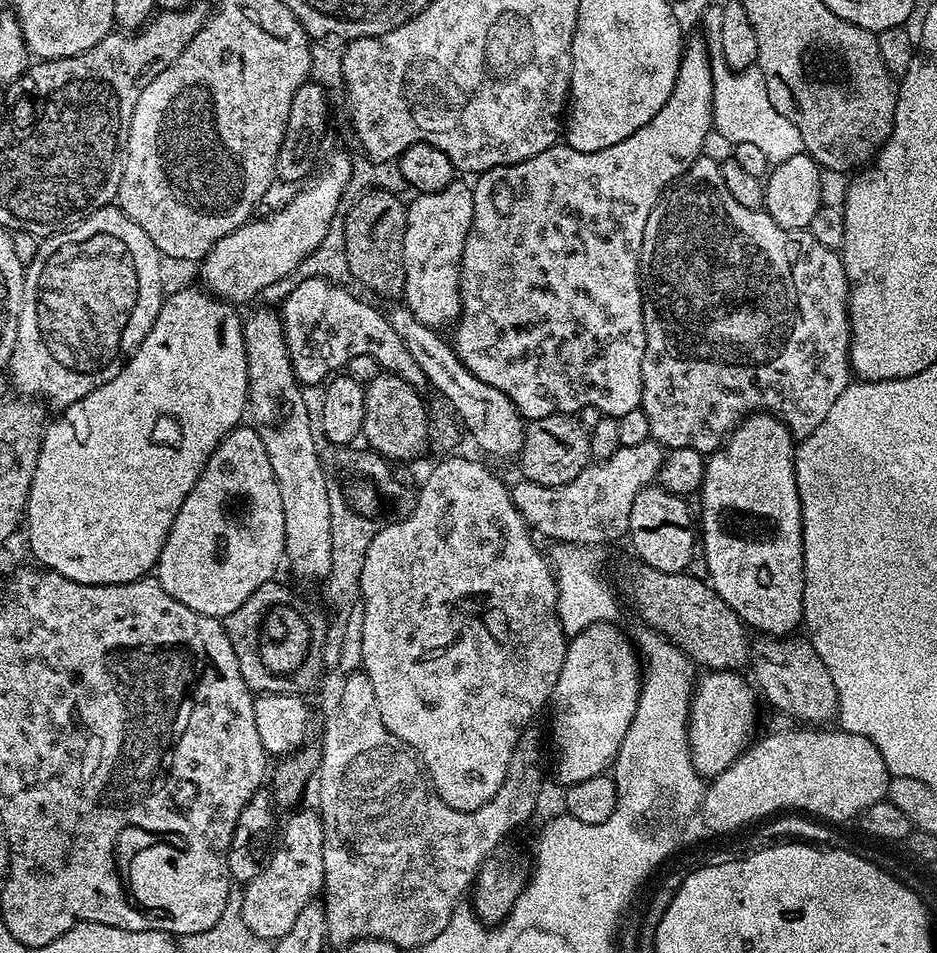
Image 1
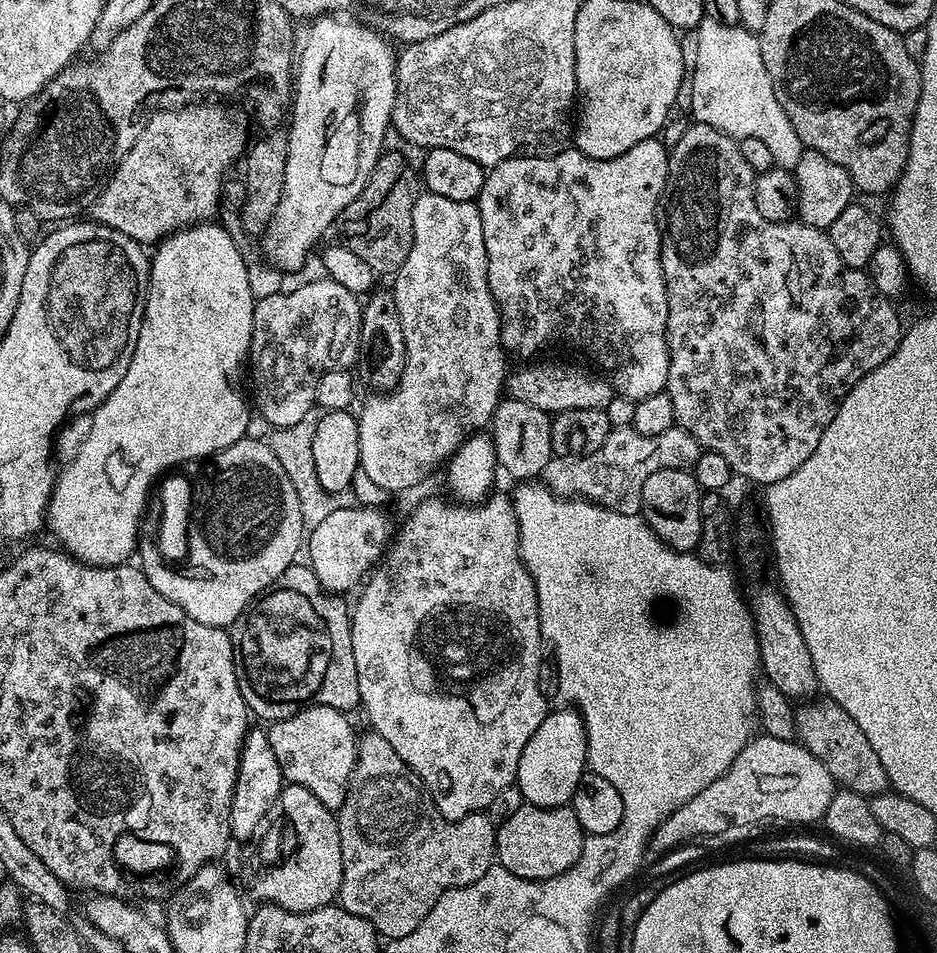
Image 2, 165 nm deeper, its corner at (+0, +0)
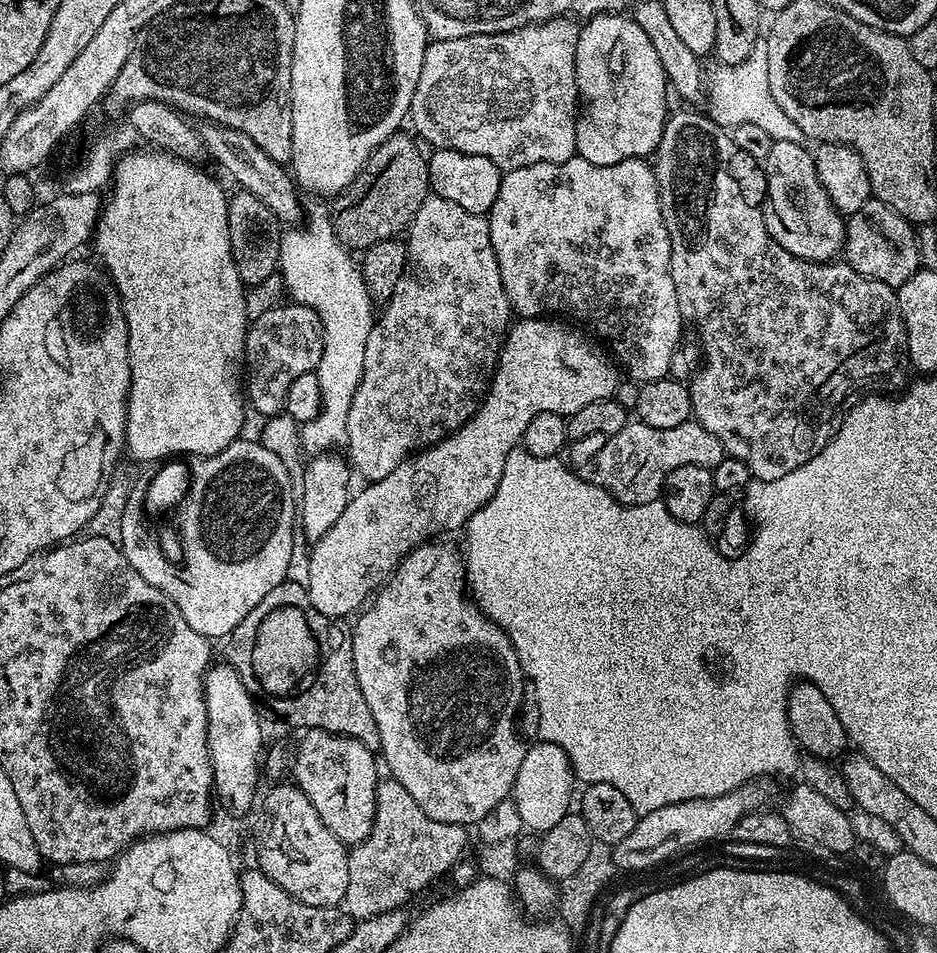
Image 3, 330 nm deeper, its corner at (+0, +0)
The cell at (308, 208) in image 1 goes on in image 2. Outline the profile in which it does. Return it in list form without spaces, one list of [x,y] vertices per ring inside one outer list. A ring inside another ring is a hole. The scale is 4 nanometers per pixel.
[[[329,14],[319,17],[311,25],[312,29],[308,32],[308,41],[303,41],[302,47],[298,52],[298,63],[294,68],[294,95],[290,101],[290,123],[287,125],[288,133],[288,157],[286,158],[286,182],[282,190],[282,198],[278,202],[278,206],[274,210],[274,214],[270,218],[268,228],[265,230],[262,243],[264,243],[264,256],[276,268],[285,268],[286,271],[292,272],[295,268],[300,268],[308,260],[308,255],[312,252],[312,247],[319,242],[324,236],[324,231],[328,227],[335,225],[340,219],[342,210],[346,210],[346,206],[350,206],[350,202],[354,202],[354,198],[358,198],[358,194],[362,194],[362,190],[366,186],[366,182],[370,178],[370,174],[374,170],[374,166],[378,162],[380,153],[385,151],[384,135],[390,132],[392,122],[392,111],[394,110],[394,102],[396,101],[396,57],[397,53],[392,52],[393,45],[376,29],[361,24],[356,18],[341,18],[336,14]]]

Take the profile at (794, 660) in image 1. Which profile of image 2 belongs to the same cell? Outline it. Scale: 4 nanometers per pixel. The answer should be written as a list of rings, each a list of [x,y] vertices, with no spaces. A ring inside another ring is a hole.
[[[812,698],[801,703],[794,713],[799,743],[807,752],[814,754],[826,770],[830,770],[832,779],[841,789],[869,798],[889,791],[888,775],[886,770],[882,770],[882,762],[878,762],[878,754],[874,754],[874,746],[866,742],[866,734],[862,734],[858,722],[854,722],[842,706],[827,698]]]

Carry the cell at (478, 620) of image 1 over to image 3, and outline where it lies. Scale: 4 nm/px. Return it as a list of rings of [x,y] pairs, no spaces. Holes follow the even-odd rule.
[[[429,542],[429,543],[426,543],[426,544],[421,544],[421,545],[420,545],[420,547],[419,547],[419,548],[415,548],[415,549],[414,549],[414,551],[413,551],[413,552],[411,552],[411,554],[409,554],[409,556],[407,556],[407,557],[406,557],[406,559],[405,559],[405,560],[404,560],[404,561],[402,561],[402,562],[401,562],[401,563],[400,563],[400,565],[399,565],[399,566],[397,566],[397,567],[396,567],[396,570],[395,570],[395,572],[393,572],[393,573],[392,573],[392,575],[391,575],[391,576],[389,576],[389,577],[388,577],[388,579],[387,579],[387,580],[385,580],[385,581],[384,581],[384,583],[383,583],[383,585],[382,585],[382,587],[381,587],[381,588],[380,588],[380,589],[379,589],[379,591],[377,591],[377,592],[376,592],[376,593],[375,593],[375,596],[374,596],[374,599],[373,599],[373,600],[372,600],[372,601],[371,601],[371,603],[369,603],[369,604],[368,604],[368,605],[367,605],[367,607],[365,607],[365,608],[364,608],[364,609],[363,609],[363,611],[361,611],[361,612],[360,612],[360,613],[359,613],[359,615],[357,615],[357,616],[356,616],[356,617],[355,617],[355,620],[356,620],[356,619],[357,619],[357,620],[356,620],[356,629],[355,629],[355,628],[354,628],[354,627],[353,627],[353,628],[352,628],[352,629],[351,629],[351,632],[350,632],[350,635],[351,635],[351,637],[352,637],[352,653],[353,653],[353,654],[354,654],[354,670],[355,670],[355,671],[356,671],[356,673],[357,673],[357,674],[358,674],[358,686],[362,686],[362,698],[366,698],[366,706],[370,706],[370,714],[374,714],[374,722],[375,722],[375,723],[376,723],[376,725],[377,725],[377,726],[378,726],[378,738],[379,738],[379,739],[380,739],[380,747],[379,747],[379,749],[378,749],[378,752],[379,752],[379,755],[380,755],[380,756],[381,756],[381,757],[382,757],[382,760],[383,760],[383,756],[382,756],[382,755],[384,755],[384,760],[385,760],[385,762],[386,762],[386,763],[388,763],[388,768],[389,768],[389,770],[390,770],[390,771],[392,771],[392,772],[389,772],[389,773],[390,773],[390,776],[391,776],[391,779],[393,779],[393,780],[397,780],[397,782],[399,782],[399,784],[401,784],[401,785],[402,785],[402,786],[406,786],[406,791],[407,791],[407,792],[408,792],[408,793],[409,793],[409,794],[410,794],[410,798],[414,798],[414,802],[418,802],[418,806],[422,806],[422,810],[426,810],[426,814],[427,814],[427,815],[428,815],[428,816],[429,816],[429,817],[430,817],[430,818],[434,818],[434,822],[446,822],[446,823],[447,823],[447,824],[462,824],[462,825],[465,825],[465,826],[476,826],[476,825],[477,825],[477,824],[478,824],[478,823],[479,823],[479,821],[480,821],[480,820],[481,820],[481,819],[482,819],[482,818],[485,818],[485,816],[486,816],[486,814],[488,814],[488,813],[490,813],[490,810],[492,810],[492,809],[494,809],[494,806],[496,806],[496,805],[498,805],[498,804],[499,804],[499,803],[500,803],[500,802],[502,802],[502,801],[503,801],[503,800],[506,800],[506,799],[509,799],[509,797],[511,797],[511,794],[512,794],[512,787],[513,787],[513,786],[514,786],[514,782],[515,782],[515,781],[516,781],[516,779],[517,779],[517,778],[518,778],[518,770],[519,770],[519,768],[520,768],[520,767],[521,767],[521,766],[522,766],[522,758],[523,758],[523,757],[524,757],[524,754],[525,754],[525,751],[526,751],[526,744],[523,744],[523,742],[522,742],[522,741],[520,741],[520,732],[519,732],[519,730],[518,730],[518,729],[516,729],[516,715],[518,715],[518,714],[519,714],[519,712],[520,712],[520,703],[522,703],[522,702],[523,702],[523,700],[524,700],[524,688],[525,688],[525,692],[526,692],[526,677],[525,677],[525,674],[524,674],[524,665],[523,665],[523,664],[521,664],[521,663],[520,663],[520,656],[519,656],[519,655],[518,655],[518,654],[517,654],[517,653],[516,653],[516,648],[515,648],[515,646],[514,646],[514,645],[512,645],[512,643],[511,643],[511,642],[510,642],[510,638],[509,638],[509,637],[508,637],[508,635],[507,635],[507,634],[506,634],[506,633],[505,633],[505,632],[504,632],[504,631],[503,631],[503,630],[502,630],[502,629],[500,629],[500,628],[499,628],[499,626],[497,626],[497,624],[495,624],[495,622],[493,622],[493,620],[490,620],[490,619],[488,619],[488,617],[487,617],[487,616],[485,616],[485,615],[484,615],[484,613],[483,613],[483,612],[481,612],[481,611],[480,611],[480,609],[479,609],[479,608],[477,608],[477,607],[476,607],[476,605],[475,605],[475,603],[473,603],[473,601],[472,601],[472,600],[471,600],[471,599],[470,599],[470,596],[469,596],[469,593],[468,593],[468,592],[467,592],[467,591],[466,591],[466,569],[465,569],[465,566],[464,566],[464,557],[463,557],[463,555],[461,555],[461,553],[460,553],[460,552],[459,552],[459,551],[457,551],[457,549],[456,549],[456,552],[455,552],[455,550],[454,550],[454,549],[452,549],[452,548],[447,548],[447,546],[446,546],[446,545],[444,545],[444,544],[436,544],[436,543],[440,543],[440,542]]]

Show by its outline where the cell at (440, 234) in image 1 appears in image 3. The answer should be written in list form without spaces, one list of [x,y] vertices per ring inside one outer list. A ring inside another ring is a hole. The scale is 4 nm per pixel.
[[[429,194],[418,206],[418,214],[414,214],[412,223],[406,229],[406,243],[408,246],[408,264],[404,267],[402,278],[396,287],[396,293],[391,301],[383,305],[381,314],[373,323],[370,338],[366,338],[366,354],[364,355],[364,373],[360,379],[358,390],[354,394],[354,402],[350,406],[350,414],[346,422],[348,443],[346,456],[350,461],[357,477],[365,476],[365,481],[371,482],[386,478],[394,466],[398,466],[409,456],[445,440],[448,435],[462,427],[468,419],[480,409],[484,400],[484,393],[488,391],[492,376],[496,372],[496,363],[500,361],[500,347],[504,345],[504,338],[508,335],[510,321],[514,313],[508,304],[506,290],[502,286],[502,274],[498,270],[498,258],[494,254],[494,246],[490,242],[490,230],[484,216],[470,214],[470,210],[462,210],[454,202],[435,194]]]

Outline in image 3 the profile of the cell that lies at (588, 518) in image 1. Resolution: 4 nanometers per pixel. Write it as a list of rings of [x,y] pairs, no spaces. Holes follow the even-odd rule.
[[[629,422],[625,428],[618,430],[618,434],[607,437],[601,444],[604,445],[581,468],[578,468],[578,475],[586,482],[609,492],[620,504],[645,504],[659,500],[670,470],[678,470],[678,466],[691,464],[714,469],[726,455],[722,442],[718,442],[718,438],[710,434],[710,430],[695,422],[673,426],[670,430],[654,430],[639,422]]]

